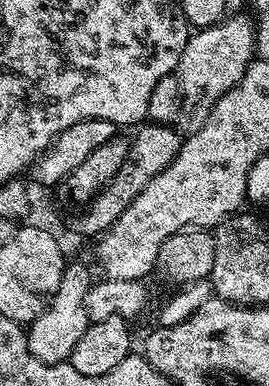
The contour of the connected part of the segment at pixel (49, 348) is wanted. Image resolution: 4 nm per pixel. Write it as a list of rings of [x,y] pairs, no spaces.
[[[68,260],[63,266],[63,278],[61,287],[51,297],[51,304],[41,315],[37,315],[35,321],[26,326],[27,346],[35,357],[40,357],[45,363],[57,363],[70,358],[73,347],[81,340],[81,335],[85,335],[89,320],[85,307],[85,293],[89,291],[93,284],[91,269],[87,265],[82,265],[79,261]]]

